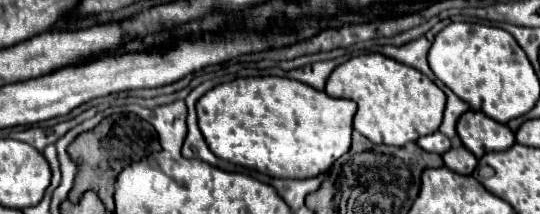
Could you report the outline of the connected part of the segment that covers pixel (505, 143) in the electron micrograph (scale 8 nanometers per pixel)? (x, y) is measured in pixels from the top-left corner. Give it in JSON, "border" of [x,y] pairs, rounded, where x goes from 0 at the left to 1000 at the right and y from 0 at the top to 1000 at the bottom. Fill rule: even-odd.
{"border":[[[863,519],[844,575],[844,612],[859,687],[885,743],[904,706],[937,706],[956,659],[952,621],[937,584],[889,519]]]}

